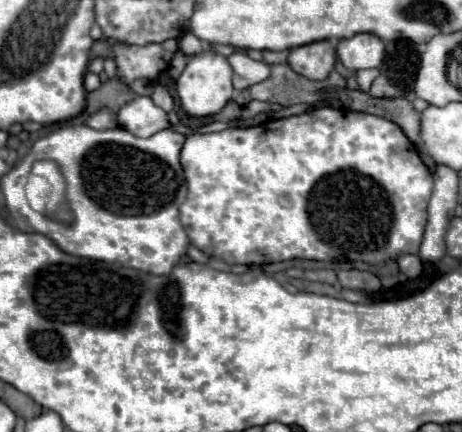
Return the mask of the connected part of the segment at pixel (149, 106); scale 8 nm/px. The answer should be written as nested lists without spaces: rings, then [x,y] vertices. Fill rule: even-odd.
[[[134,97],[118,111],[118,125],[138,137],[150,137],[170,127],[168,115],[160,109],[152,97]]]

